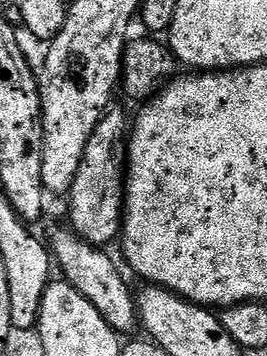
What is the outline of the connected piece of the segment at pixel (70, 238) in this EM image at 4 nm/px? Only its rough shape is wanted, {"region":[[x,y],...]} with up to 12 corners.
{"region":[[54,232],[62,277],[118,335],[138,329],[135,294],[106,251]]}

